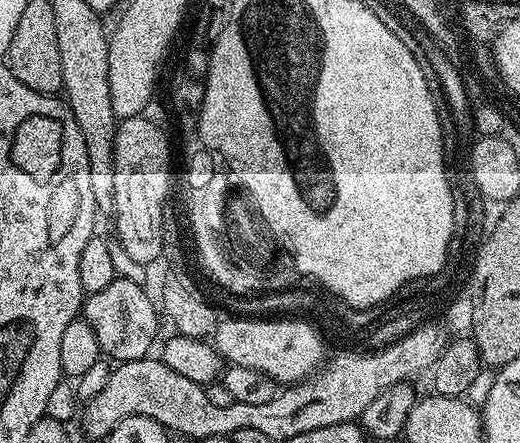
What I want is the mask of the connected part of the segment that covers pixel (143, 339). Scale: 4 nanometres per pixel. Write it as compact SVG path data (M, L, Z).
M117 276L110 284L106 284L106 288L102 288L102 292L94 292L84 299L82 317L90 324L90 328L94 328L101 351L113 363L147 358L151 351L148 349L156 342L162 318L153 295L151 298L144 289L141 283Z

